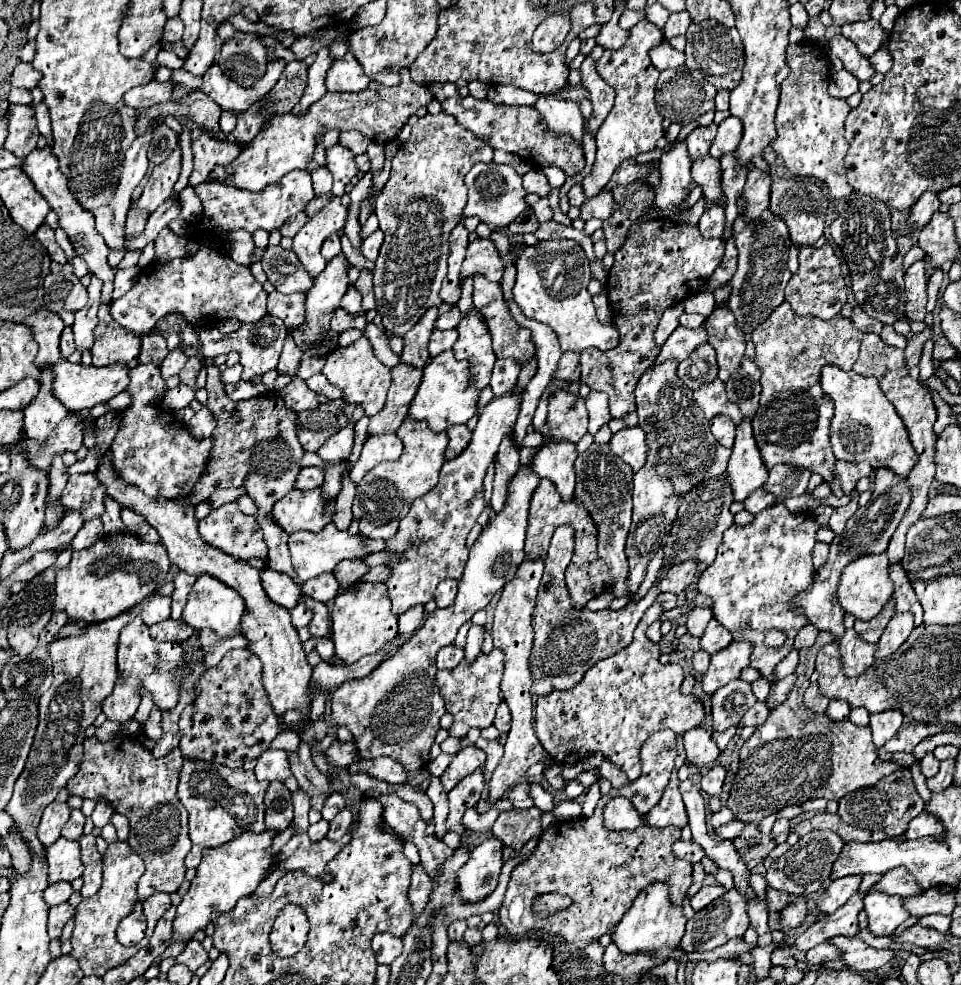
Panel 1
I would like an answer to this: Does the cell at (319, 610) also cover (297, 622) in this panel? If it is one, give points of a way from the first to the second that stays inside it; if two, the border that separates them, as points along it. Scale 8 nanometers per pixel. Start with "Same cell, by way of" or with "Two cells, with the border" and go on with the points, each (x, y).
Two cells, with the border (300, 600), (306, 605), (306, 608), (309, 608), (312, 611), (313, 614), (312, 620), (310, 620), (310, 623), (307, 625), (307, 627)

